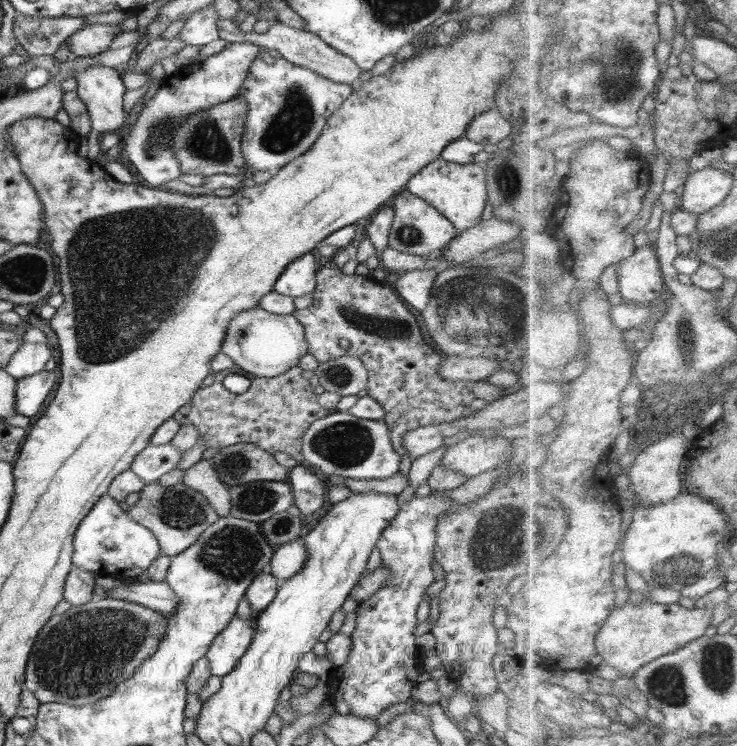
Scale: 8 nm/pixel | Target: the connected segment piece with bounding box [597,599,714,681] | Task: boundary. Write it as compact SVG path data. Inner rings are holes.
M644 600L640 604L627 601L612 613L606 620L597 639L597 647L601 650L606 663L625 675L625 681L631 680L646 663L658 660L664 654L676 652L698 638L703 638L714 618L714 607L692 609L680 603L660 604L652 600Z

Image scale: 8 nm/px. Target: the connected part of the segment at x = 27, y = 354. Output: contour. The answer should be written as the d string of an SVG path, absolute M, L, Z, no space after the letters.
M23 342L23 346L8 361L4 368L10 376L21 380L44 371L47 362L52 358L48 343Z

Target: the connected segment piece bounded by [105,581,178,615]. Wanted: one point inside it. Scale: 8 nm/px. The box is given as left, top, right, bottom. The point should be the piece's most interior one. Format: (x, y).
(159, 596)

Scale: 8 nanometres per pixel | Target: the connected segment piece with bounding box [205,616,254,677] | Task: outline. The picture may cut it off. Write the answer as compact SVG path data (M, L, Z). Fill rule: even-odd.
M235 616L230 625L216 638L208 648L206 658L209 660L211 674L226 676L238 664L238 659L248 650L254 637L251 620Z

